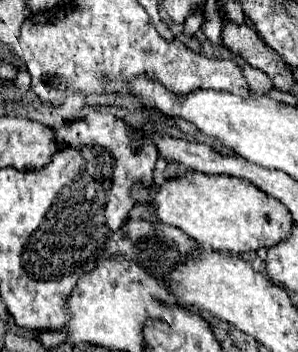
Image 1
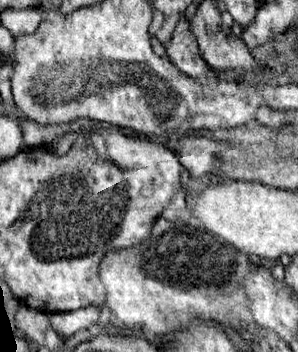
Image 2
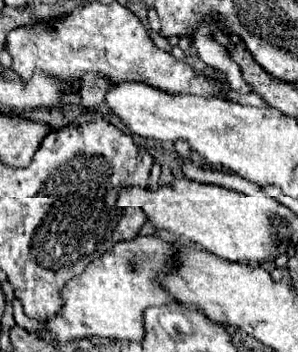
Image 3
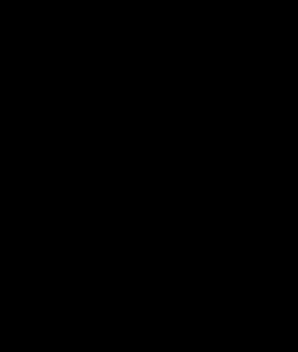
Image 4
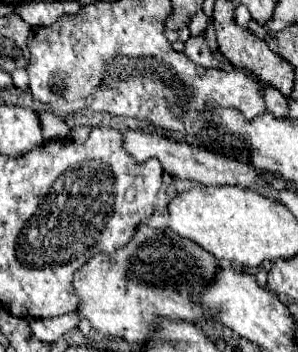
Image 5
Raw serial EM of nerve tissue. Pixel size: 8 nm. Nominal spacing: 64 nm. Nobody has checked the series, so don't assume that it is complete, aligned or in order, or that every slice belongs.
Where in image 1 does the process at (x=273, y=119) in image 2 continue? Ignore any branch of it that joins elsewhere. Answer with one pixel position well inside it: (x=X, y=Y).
(x=258, y=81)

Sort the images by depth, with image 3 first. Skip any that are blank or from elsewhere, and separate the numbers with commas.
3, 1, 5, 2

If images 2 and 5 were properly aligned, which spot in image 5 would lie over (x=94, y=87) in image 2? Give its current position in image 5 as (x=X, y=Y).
(x=111, y=81)

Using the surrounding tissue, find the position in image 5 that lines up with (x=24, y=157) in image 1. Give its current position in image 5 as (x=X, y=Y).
(x=19, y=146)

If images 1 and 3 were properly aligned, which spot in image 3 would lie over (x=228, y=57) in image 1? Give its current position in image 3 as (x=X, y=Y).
(x=220, y=68)

